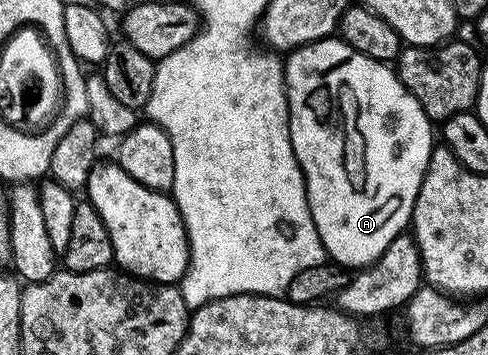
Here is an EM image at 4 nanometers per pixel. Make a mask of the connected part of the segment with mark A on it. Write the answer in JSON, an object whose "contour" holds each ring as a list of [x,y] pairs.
{"contour":[[[336,35],[323,37],[321,41],[304,45],[301,49],[291,50],[284,61],[284,86],[288,92],[290,143],[294,147],[294,155],[298,159],[300,169],[304,173],[304,186],[308,196],[310,215],[314,219],[314,227],[318,227],[318,235],[324,244],[325,254],[335,264],[349,271],[359,271],[373,265],[382,255],[382,251],[386,251],[386,247],[390,247],[392,240],[409,228],[412,220],[412,208],[416,202],[418,191],[422,187],[424,172],[434,148],[434,140],[432,141],[433,122],[428,120],[426,111],[422,111],[418,99],[414,99],[414,95],[410,95],[410,91],[406,91],[406,87],[396,76],[395,68],[391,64],[375,61],[354,51],[354,47],[350,47]]]}

